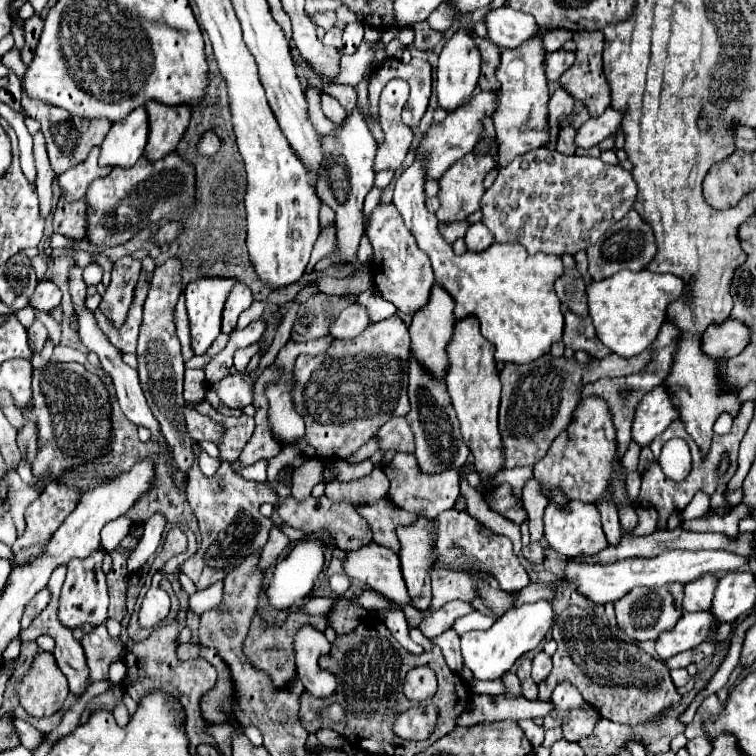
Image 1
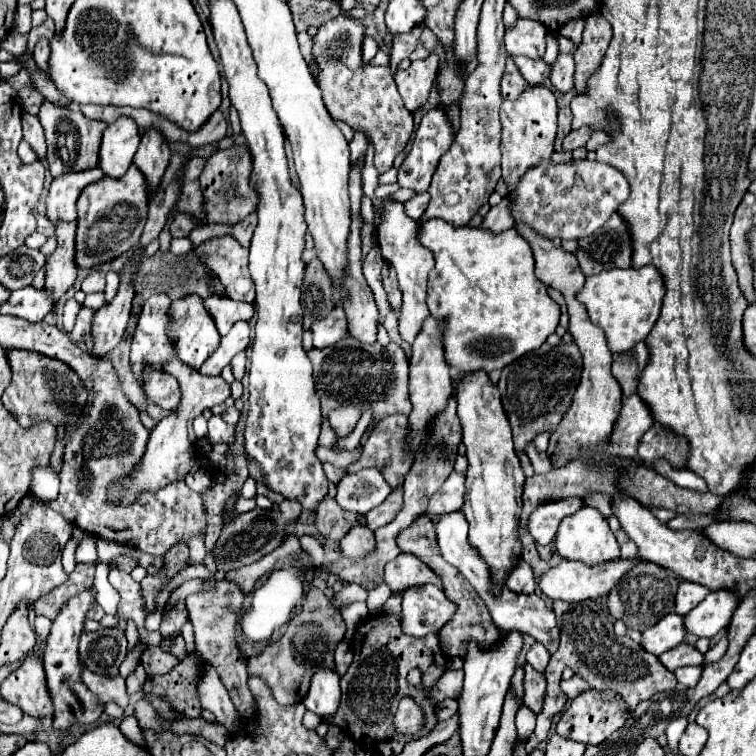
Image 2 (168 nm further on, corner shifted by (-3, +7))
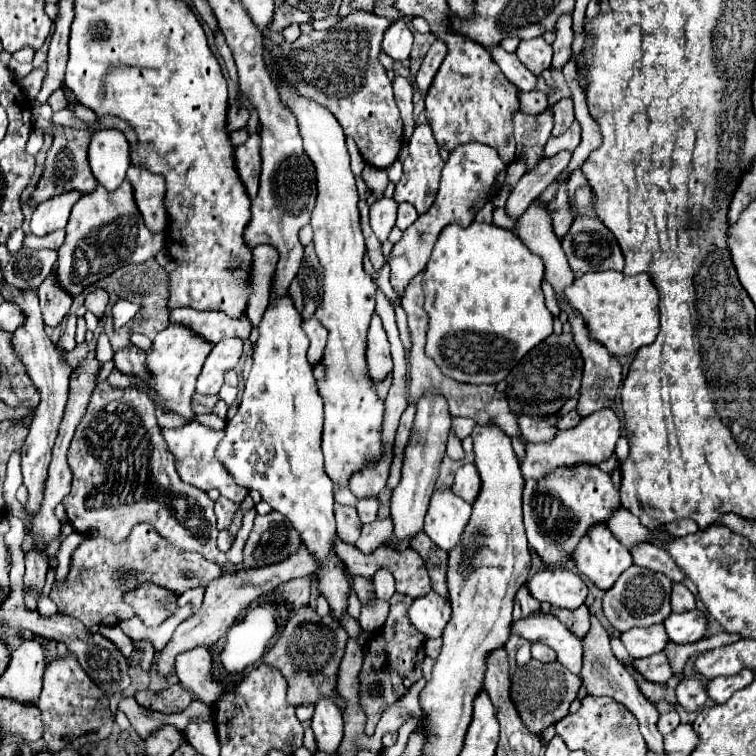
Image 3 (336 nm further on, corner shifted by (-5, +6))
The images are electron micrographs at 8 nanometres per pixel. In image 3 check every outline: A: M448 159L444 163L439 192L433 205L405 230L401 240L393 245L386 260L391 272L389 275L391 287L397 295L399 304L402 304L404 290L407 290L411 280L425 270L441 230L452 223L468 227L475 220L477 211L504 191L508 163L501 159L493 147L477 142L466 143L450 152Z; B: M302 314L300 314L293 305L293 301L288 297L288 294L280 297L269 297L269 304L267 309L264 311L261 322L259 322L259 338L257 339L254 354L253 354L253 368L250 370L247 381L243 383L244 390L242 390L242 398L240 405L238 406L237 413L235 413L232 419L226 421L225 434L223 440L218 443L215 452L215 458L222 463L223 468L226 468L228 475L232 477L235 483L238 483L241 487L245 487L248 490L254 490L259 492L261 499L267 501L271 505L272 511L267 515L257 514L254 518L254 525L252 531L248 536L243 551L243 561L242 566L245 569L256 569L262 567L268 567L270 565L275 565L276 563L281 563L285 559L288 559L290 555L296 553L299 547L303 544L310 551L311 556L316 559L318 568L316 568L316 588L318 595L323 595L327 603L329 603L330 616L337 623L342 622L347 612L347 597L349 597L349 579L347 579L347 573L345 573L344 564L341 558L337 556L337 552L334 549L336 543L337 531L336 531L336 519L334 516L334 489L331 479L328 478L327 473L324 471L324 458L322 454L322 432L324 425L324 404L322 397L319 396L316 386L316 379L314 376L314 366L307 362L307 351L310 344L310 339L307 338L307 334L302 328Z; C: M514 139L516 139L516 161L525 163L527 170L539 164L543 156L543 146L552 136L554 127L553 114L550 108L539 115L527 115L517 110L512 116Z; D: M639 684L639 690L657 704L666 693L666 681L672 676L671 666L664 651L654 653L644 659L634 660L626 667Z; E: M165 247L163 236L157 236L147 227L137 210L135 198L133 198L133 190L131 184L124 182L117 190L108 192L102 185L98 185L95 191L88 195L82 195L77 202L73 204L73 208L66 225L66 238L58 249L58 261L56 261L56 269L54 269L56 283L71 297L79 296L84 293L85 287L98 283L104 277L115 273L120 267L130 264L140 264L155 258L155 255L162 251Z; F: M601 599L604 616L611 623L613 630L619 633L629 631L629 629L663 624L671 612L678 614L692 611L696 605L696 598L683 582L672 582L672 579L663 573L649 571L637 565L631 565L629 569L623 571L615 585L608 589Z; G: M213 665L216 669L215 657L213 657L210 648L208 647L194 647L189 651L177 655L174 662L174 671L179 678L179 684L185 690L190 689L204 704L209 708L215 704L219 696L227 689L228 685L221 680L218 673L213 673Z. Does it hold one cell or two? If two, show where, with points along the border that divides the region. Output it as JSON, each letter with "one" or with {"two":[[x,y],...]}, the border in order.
{"A":"one","B":{"two":[[273,510],[276,510],[288,520],[302,543]]},"C":"one","D":{"two":[[631,666],[648,682],[659,682],[664,685]]},"E":"one","F":{"two":[[672,582],[669,599],[672,611]]},"G":"one"}

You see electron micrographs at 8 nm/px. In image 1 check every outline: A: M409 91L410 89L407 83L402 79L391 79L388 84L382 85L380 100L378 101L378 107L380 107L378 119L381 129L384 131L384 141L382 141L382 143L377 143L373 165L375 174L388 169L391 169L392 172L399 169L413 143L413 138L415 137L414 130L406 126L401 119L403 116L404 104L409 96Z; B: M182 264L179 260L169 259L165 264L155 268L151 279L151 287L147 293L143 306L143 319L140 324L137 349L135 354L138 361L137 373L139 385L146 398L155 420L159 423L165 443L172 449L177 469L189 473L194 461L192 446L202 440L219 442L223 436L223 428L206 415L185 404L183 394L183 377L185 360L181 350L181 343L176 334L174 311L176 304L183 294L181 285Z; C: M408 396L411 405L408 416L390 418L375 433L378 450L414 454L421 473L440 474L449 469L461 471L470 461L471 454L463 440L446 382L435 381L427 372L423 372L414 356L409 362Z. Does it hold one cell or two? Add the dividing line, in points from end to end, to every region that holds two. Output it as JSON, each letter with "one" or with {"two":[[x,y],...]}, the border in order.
{"A":"one","B":{"two":[[185,404],[181,409],[184,426],[194,441]]},"C":{"two":[[406,418],[413,435],[413,453]]}}

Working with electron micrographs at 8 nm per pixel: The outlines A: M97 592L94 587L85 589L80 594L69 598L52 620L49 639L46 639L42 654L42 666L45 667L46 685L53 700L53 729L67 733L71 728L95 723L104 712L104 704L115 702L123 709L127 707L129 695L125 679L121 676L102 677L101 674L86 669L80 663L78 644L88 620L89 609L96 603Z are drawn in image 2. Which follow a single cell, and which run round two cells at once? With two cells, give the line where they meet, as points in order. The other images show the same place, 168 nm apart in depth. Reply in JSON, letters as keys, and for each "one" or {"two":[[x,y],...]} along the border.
{"A":{"two":[[82,665],[79,673],[80,680],[103,704]]}}

